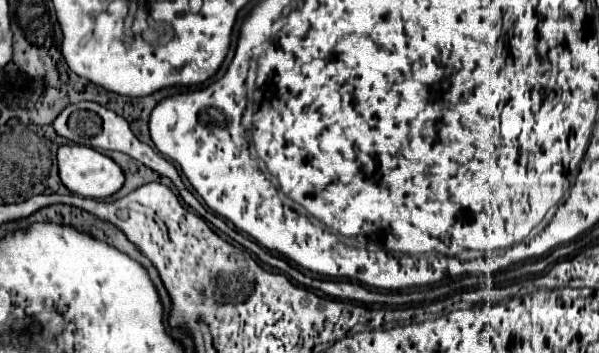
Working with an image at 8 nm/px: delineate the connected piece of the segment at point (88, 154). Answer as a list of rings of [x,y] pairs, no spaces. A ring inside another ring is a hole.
[[[61,145],[57,149],[57,163],[59,163],[59,177],[63,185],[75,195],[83,195],[91,199],[107,199],[115,191],[119,191],[125,181],[123,171],[113,159],[105,157],[103,153],[87,145]]]

